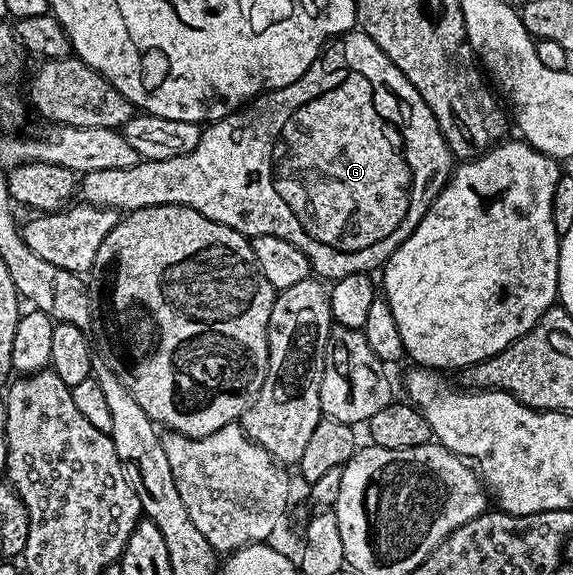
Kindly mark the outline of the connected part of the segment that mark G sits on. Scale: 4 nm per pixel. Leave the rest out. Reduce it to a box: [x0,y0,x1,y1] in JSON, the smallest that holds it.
[80,29,456,281]

